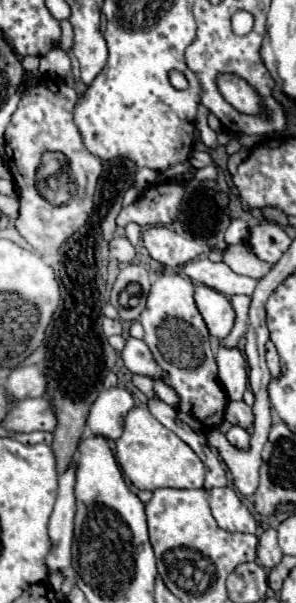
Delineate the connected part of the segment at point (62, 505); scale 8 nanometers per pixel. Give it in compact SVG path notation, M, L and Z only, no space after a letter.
M71 466L59 476L59 494L49 520L51 552L45 558L49 574L65 572L71 566L71 546L73 546L73 516L75 516L75 468Z

